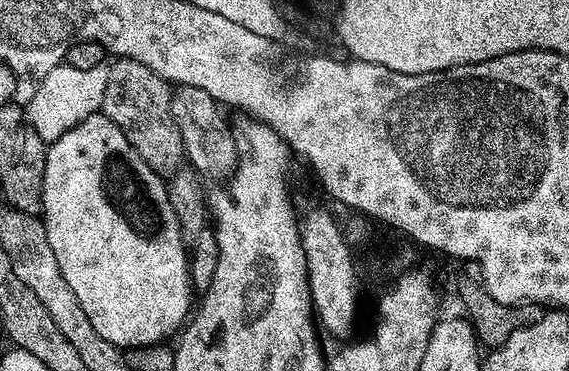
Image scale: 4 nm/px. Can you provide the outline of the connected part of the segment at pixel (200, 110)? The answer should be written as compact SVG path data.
M181 84L172 88L170 110L178 126L178 134L182 134L182 146L187 163L204 178L231 177L238 163L236 137L230 124L224 121L224 116L220 113L223 112L221 105L217 104L214 98L210 98L206 90L198 90L198 86Z

